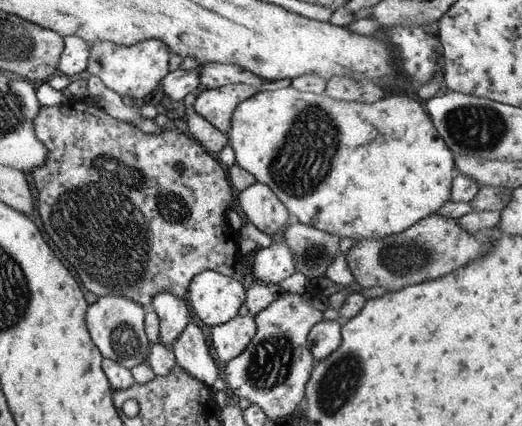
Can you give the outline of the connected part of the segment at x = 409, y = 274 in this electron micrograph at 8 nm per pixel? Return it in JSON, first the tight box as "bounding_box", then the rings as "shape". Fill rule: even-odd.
{"bounding_box":[346,214,489,292],"shape":[[[432,214],[403,232],[379,240],[357,240],[356,245],[347,253],[346,263],[354,281],[361,288],[381,287],[387,292],[397,292],[435,277],[443,277],[457,267],[475,261],[489,247],[489,242],[475,241],[475,237],[464,231],[457,220]]]}

